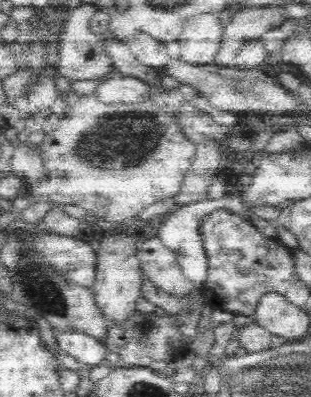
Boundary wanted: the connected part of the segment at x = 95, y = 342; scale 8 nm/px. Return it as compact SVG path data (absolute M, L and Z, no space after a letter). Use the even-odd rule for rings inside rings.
M51 324L51 333L57 341L58 349L76 359L81 365L91 367L105 363L105 355L109 351L103 340L90 336L87 332L64 332Z

